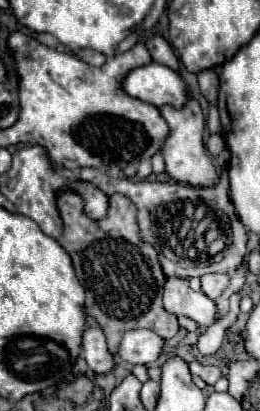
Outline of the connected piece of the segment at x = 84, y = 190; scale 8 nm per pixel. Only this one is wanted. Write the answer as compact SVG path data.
M67 181L69 189L77 191L83 201L85 201L85 213L87 217L91 217L93 221L101 221L107 211L109 211L109 197L95 185L91 185L89 181Z

